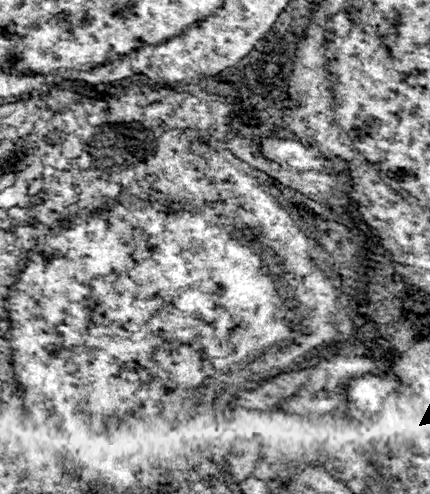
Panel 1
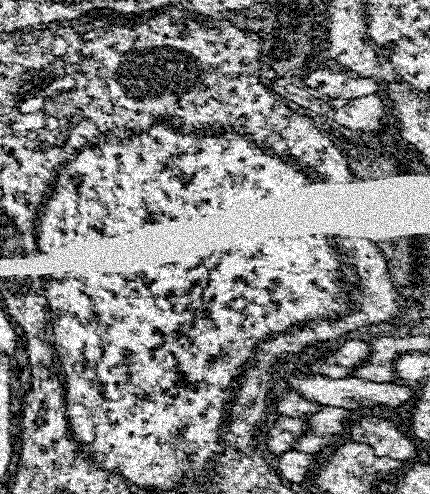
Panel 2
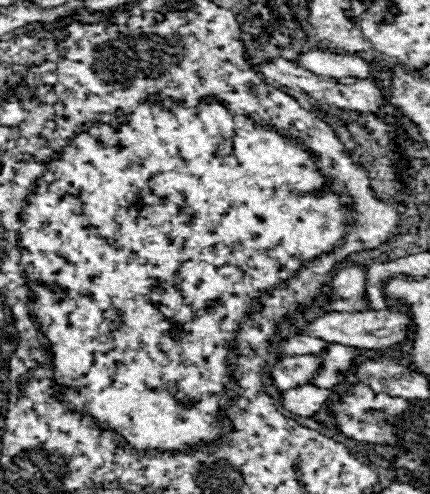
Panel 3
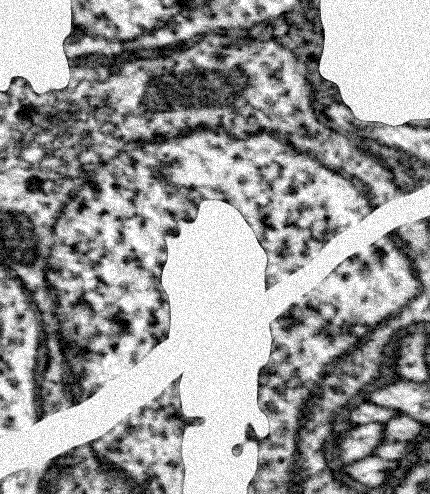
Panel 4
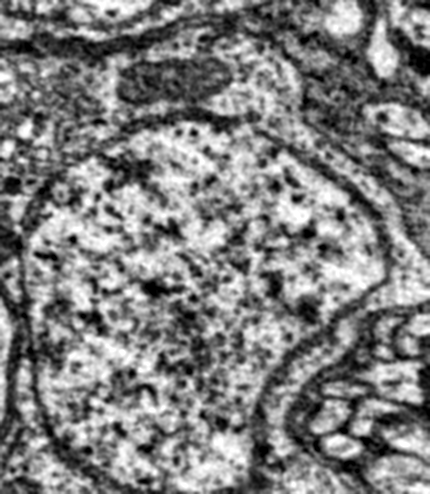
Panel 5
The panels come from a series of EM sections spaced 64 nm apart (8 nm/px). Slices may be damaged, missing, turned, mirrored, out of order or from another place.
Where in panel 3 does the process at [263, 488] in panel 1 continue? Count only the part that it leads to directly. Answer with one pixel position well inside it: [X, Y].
[306, 401]

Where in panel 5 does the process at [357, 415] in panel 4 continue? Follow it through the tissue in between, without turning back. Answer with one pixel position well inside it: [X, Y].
[343, 389]

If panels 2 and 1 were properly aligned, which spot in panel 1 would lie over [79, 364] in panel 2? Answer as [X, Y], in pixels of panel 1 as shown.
[37, 397]

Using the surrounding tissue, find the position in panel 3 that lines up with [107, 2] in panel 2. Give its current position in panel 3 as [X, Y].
[78, 1]

